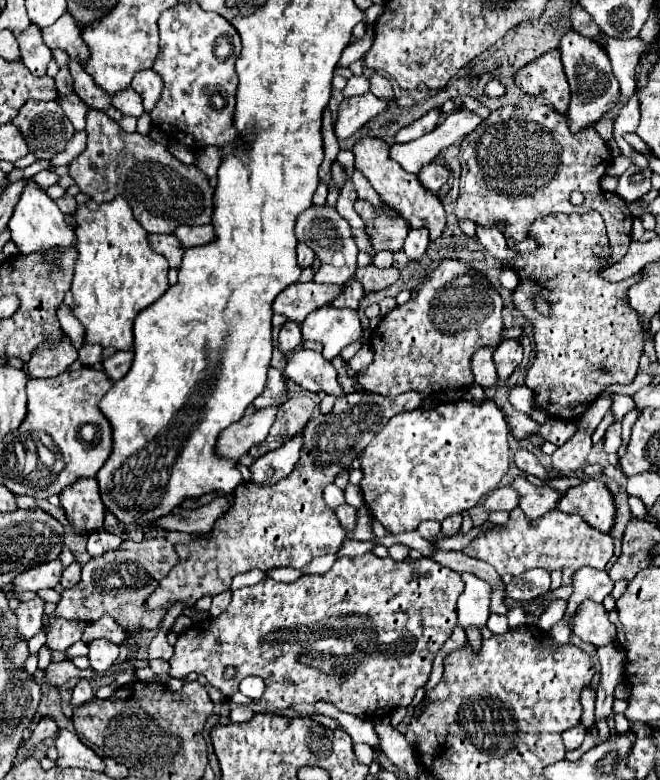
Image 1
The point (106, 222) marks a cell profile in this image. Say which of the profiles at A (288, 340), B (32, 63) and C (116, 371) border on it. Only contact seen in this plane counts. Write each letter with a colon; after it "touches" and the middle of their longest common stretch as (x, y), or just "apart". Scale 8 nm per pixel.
A: apart
B: apart
C: touches (123, 350)

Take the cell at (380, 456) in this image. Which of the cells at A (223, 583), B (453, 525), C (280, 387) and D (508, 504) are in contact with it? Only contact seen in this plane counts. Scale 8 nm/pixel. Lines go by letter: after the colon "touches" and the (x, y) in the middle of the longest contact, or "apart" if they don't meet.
A: touches (384, 426)
B: touches (450, 515)
C: apart
D: touches (488, 493)

